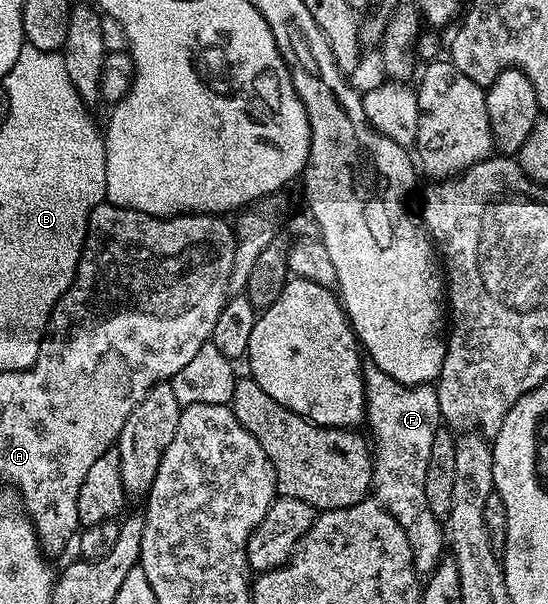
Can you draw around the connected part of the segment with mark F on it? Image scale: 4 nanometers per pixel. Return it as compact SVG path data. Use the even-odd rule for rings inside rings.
M369 366L365 368L365 420L369 428L373 431L371 435L371 448L375 453L373 457L373 482L371 485L372 495L377 503L382 504L385 510L391 514L391 518L395 518L395 522L399 522L399 526L403 526L403 534L407 534L407 542L411 542L411 550L413 551L413 564L417 567L418 573L428 574L437 569L437 563L443 559L443 553L447 548L447 537L443 531L442 521L435 514L431 514L431 506L427 506L427 490L423 490L423 482L427 478L427 458L431 458L431 442L435 442L435 434L438 428L442 427L441 411L439 410L439 398L437 397L436 387L432 383L419 384L409 387L399 383L395 378L391 378L383 370Z

